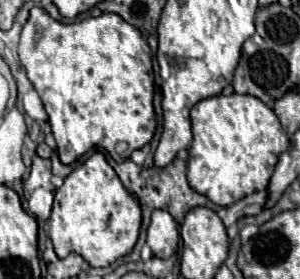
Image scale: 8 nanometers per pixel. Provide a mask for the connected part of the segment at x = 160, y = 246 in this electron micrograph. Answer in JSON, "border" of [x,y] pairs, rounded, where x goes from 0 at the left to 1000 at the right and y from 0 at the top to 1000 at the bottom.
{"border":[[[513,756],[507,799],[493,814],[493,878],[513,921],[560,928],[587,907],[600,864],[593,806],[560,756]]]}

